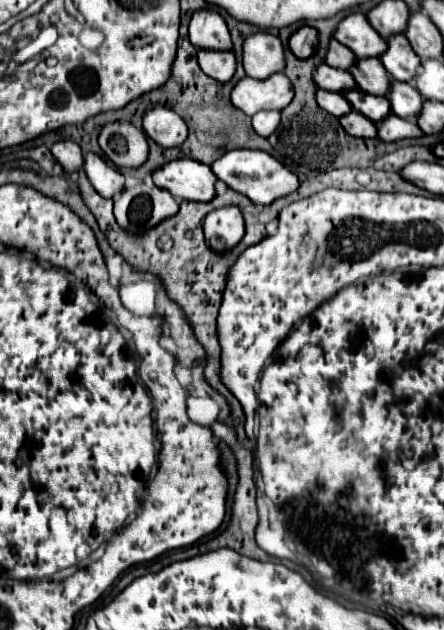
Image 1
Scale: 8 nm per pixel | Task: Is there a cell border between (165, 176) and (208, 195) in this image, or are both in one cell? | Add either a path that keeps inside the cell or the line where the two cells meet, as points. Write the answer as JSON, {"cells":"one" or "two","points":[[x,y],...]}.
{"cells":"one","points":[[206,182]]}

